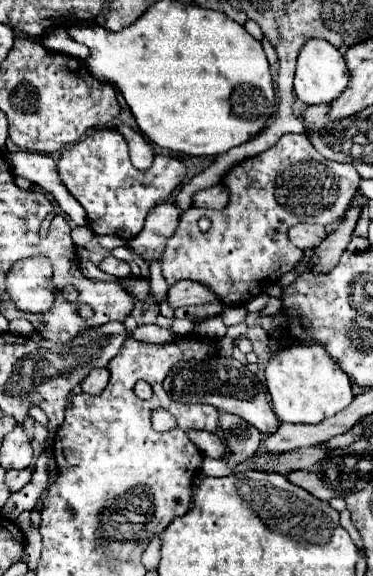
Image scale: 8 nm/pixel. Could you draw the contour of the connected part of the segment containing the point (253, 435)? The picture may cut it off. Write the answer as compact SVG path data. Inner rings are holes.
M230 413L220 415L220 427L218 427L216 435L220 439L228 441L226 445L232 451L232 455L226 461L230 465L250 459L258 451L258 445L260 445L260 433L250 423L246 423L240 417L234 417Z

